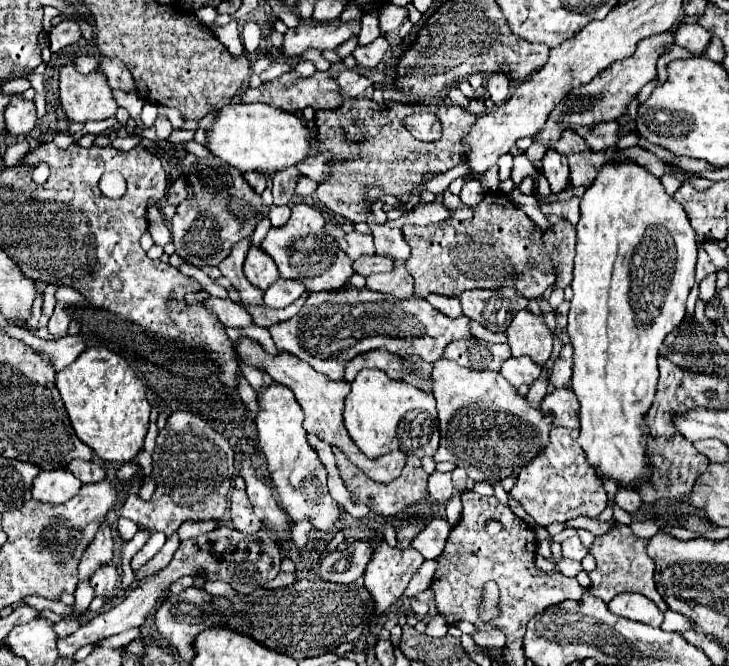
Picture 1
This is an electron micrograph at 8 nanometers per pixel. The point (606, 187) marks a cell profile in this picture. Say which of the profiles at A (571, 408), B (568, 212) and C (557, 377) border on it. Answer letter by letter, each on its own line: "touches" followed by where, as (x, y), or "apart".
A: touches (579, 407)
B: touches (579, 212)
C: touches (572, 361)

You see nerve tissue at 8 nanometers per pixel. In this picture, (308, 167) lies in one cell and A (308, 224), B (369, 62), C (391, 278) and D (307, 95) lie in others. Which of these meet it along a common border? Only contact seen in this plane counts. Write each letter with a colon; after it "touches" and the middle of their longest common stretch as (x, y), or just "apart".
A: apart
B: apart
C: apart
D: apart

